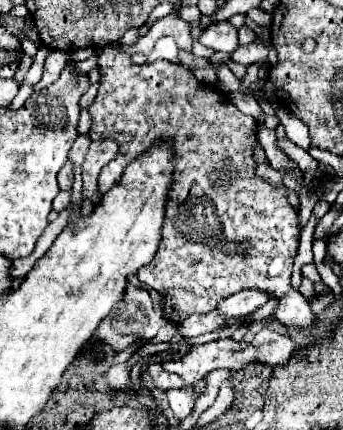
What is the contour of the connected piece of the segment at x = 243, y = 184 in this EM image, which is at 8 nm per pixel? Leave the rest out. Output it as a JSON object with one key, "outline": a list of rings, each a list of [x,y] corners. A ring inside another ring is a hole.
{"outline":[[[109,44],[101,48],[97,60],[101,80],[95,102],[91,104],[91,140],[111,138],[119,144],[117,156],[99,172],[99,192],[105,194],[121,180],[121,174],[137,154],[143,154],[157,142],[171,142],[175,154],[173,182],[165,202],[163,238],[153,262],[137,270],[137,278],[147,288],[157,290],[165,302],[165,318],[173,324],[183,322],[193,312],[215,310],[221,298],[227,298],[239,290],[255,288],[267,292],[277,300],[273,316],[285,328],[309,330],[317,324],[307,298],[291,286],[291,268],[299,246],[299,216],[287,202],[287,188],[271,188],[265,180],[255,176],[253,146],[257,142],[257,120],[239,112],[225,94],[201,84],[191,70],[167,60],[151,64],[133,64],[131,56],[121,50],[121,44]]]}

